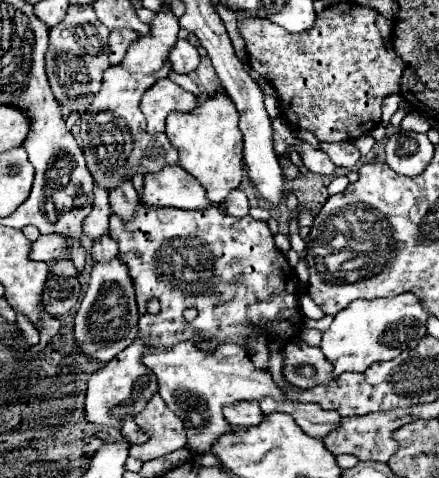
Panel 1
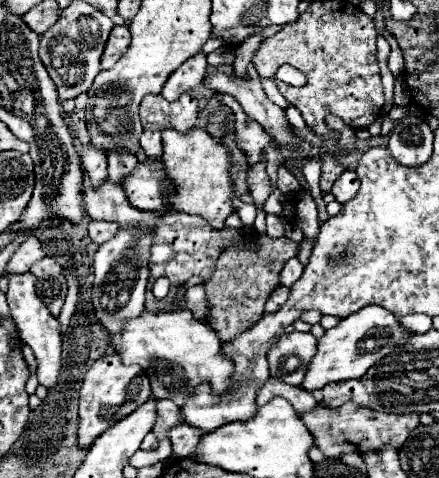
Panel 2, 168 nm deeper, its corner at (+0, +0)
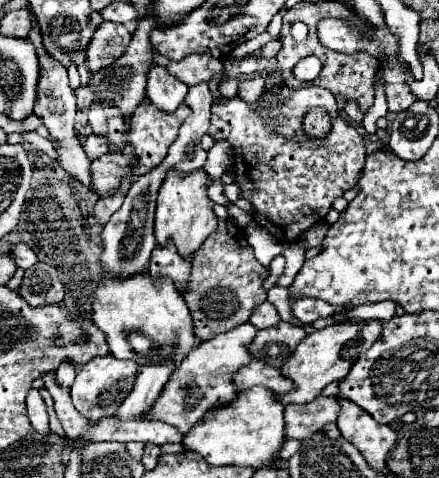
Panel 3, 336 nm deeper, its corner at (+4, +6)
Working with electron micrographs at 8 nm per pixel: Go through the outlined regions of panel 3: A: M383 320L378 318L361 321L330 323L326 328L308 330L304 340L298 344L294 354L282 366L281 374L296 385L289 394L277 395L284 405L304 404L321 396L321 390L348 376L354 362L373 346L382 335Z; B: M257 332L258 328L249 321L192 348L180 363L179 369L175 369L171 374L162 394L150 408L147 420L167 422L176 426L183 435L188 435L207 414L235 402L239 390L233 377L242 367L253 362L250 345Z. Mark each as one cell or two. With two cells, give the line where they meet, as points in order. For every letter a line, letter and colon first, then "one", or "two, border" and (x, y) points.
A: one
B: one

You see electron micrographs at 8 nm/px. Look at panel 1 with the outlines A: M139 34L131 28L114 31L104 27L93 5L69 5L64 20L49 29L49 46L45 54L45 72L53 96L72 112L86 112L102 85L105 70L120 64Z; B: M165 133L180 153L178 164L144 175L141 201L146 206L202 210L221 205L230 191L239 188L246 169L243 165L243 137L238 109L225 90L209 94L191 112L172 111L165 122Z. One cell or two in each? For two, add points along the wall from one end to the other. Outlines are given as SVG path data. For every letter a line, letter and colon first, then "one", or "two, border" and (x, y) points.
A: two, border (111, 31), (108, 34), (107, 41), (108, 59), (111, 64)
B: two, border (178, 163), (203, 187), (210, 205)

